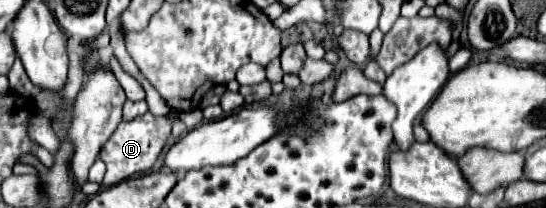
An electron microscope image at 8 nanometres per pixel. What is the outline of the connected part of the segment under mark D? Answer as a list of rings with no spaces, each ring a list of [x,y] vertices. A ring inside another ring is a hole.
[[[171,109],[169,115],[163,117],[155,117],[153,113],[145,113],[143,117],[135,117],[129,123],[119,123],[117,131],[111,135],[111,139],[103,145],[99,157],[105,161],[107,165],[107,173],[103,179],[103,187],[111,187],[117,185],[129,177],[135,177],[139,173],[145,173],[153,167],[153,163],[157,161],[163,145],[167,143],[169,135],[171,135],[171,117],[179,115],[179,111]]]

